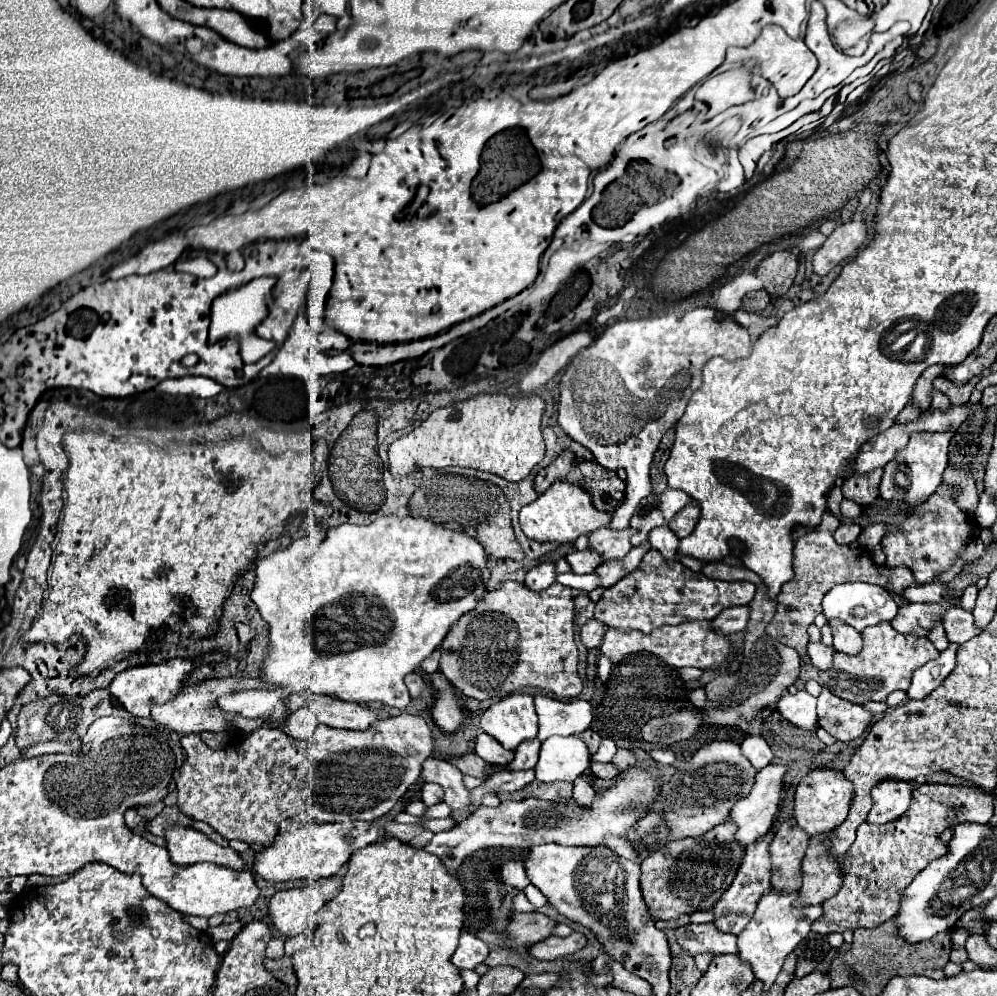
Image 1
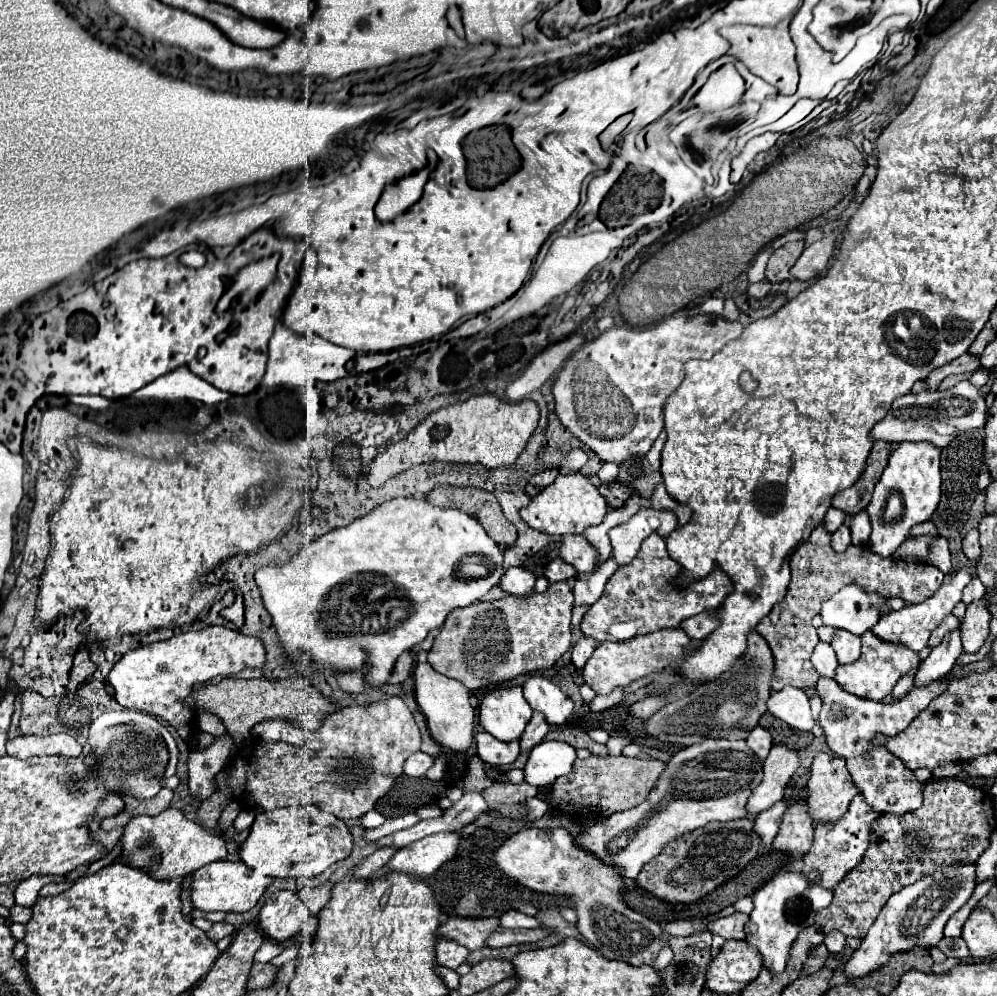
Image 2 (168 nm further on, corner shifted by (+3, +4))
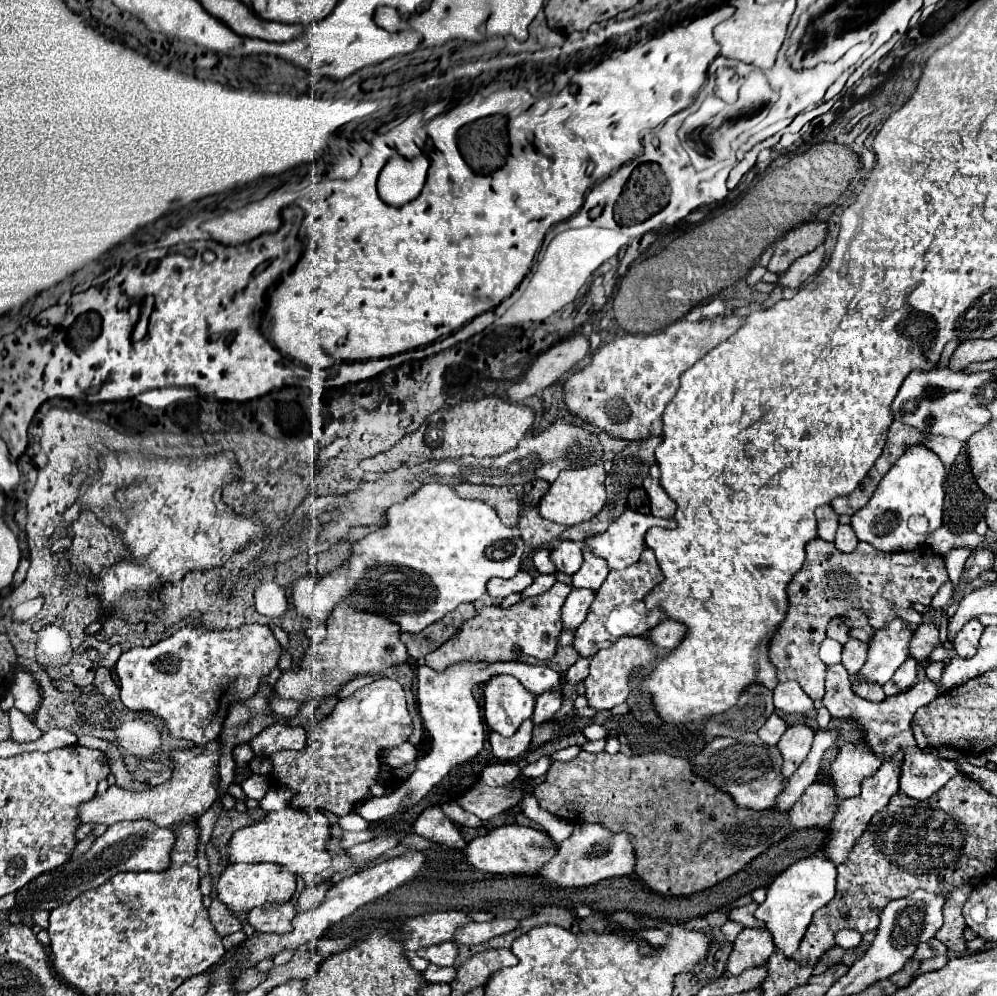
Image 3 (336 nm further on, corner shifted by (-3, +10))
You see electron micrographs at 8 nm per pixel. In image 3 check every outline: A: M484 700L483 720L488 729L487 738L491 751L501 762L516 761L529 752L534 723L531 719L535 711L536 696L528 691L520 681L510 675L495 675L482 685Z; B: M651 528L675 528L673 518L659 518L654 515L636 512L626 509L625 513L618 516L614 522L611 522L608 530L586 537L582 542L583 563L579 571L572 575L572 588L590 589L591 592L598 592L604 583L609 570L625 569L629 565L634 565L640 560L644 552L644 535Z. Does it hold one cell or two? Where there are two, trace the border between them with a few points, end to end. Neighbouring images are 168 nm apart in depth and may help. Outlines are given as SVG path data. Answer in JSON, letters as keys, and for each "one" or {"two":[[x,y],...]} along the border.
{"A":{"two":[[530,719],[527,718],[509,736],[488,731]]},"B":{"two":[[582,545],[595,556],[598,556],[609,569]]}}

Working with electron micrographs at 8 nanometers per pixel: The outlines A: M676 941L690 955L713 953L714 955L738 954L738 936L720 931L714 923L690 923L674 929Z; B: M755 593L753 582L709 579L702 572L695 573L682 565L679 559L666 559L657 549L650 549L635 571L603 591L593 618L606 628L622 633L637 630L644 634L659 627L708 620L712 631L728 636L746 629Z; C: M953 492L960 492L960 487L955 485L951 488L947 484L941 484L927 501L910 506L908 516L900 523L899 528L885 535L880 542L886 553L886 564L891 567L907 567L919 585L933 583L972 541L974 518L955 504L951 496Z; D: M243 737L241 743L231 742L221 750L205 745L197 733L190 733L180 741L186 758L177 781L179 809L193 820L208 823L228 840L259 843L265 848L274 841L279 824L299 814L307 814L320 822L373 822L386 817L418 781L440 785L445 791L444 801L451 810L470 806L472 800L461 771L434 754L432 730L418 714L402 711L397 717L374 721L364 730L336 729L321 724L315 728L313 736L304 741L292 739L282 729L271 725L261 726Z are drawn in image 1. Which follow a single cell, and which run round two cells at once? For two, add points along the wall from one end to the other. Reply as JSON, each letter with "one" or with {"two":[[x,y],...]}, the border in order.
{"A":"one","B":{"two":[[749,606],[744,604],[728,606],[710,622]]},"C":"one","D":{"two":[[434,755],[429,756],[422,763],[419,774],[421,780]]}}

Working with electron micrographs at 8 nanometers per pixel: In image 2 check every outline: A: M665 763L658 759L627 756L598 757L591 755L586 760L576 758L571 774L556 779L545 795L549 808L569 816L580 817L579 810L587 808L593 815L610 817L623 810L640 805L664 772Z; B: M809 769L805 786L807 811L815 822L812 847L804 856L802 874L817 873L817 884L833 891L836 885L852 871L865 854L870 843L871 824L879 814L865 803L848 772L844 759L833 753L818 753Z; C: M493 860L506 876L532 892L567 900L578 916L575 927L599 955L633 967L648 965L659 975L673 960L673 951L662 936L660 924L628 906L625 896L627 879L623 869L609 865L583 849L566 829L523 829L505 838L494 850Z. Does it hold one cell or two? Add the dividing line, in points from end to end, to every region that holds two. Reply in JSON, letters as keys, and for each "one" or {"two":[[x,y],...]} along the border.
{"A":"one","B":{"two":[[860,794],[849,803],[846,812],[835,820],[815,822]]},"C":"one"}

